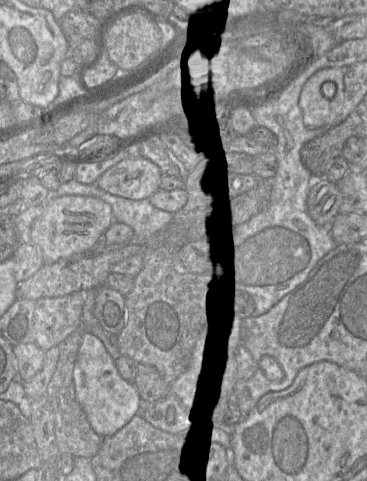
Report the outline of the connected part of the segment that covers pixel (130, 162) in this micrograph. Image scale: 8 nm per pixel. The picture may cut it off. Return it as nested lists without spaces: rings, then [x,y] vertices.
[[[128,157],[105,171],[94,184],[112,195],[142,200],[160,189],[161,176],[160,168],[151,160]]]

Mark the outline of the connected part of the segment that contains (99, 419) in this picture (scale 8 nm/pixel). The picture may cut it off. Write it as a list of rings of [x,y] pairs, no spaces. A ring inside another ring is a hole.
[[[83,332],[82,341],[78,350],[73,370],[75,395],[92,429],[102,437],[114,435],[138,413],[141,397],[133,382],[125,380],[119,373],[115,360],[106,350],[102,341],[89,332]]]

